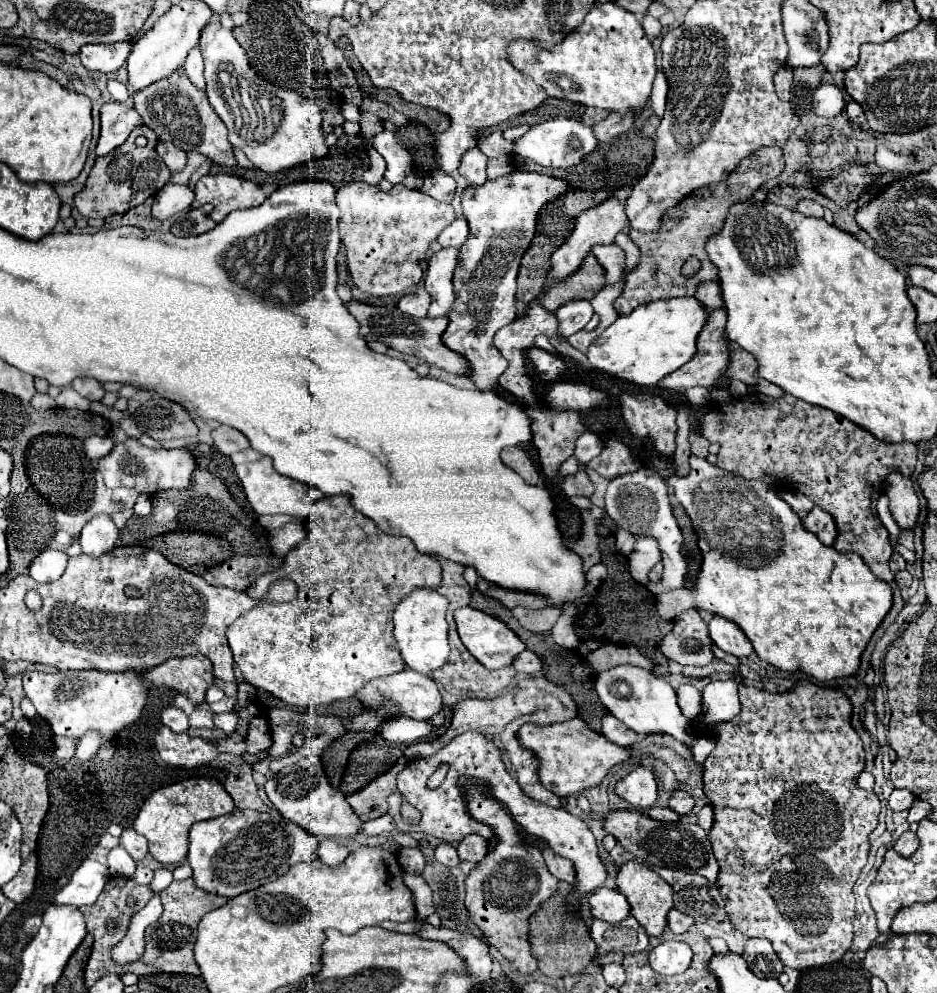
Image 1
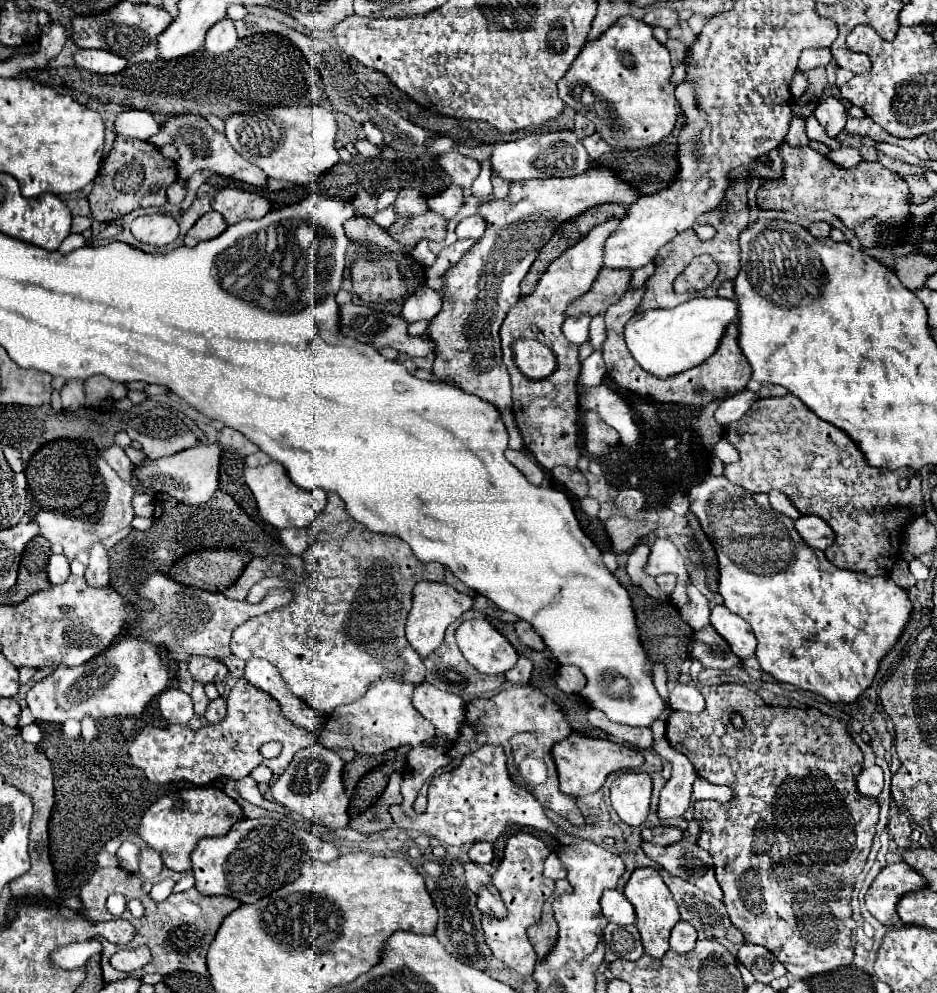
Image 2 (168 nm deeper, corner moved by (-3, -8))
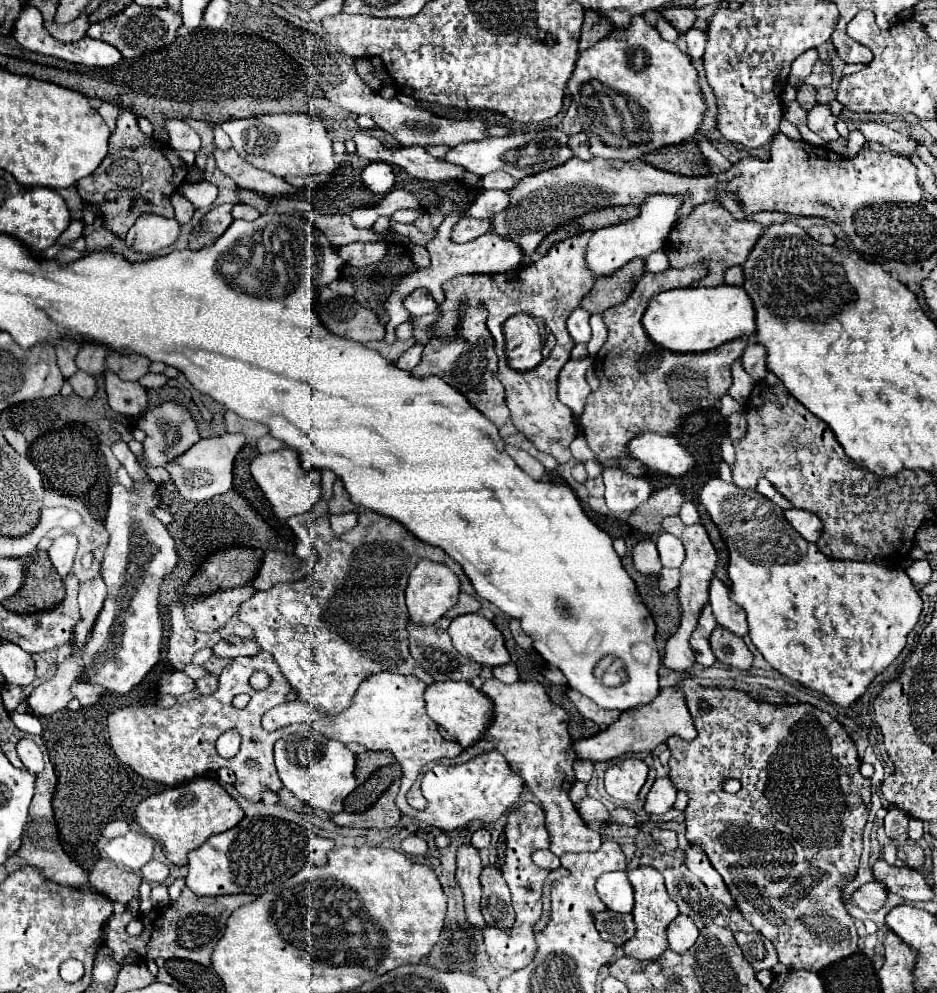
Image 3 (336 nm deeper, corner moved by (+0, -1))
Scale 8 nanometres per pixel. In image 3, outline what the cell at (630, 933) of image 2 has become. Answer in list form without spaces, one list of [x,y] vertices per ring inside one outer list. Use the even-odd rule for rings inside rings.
[[[605,910],[601,914],[595,914],[595,926],[603,940],[609,940],[617,946],[623,946],[635,934],[635,924],[631,914],[617,914]]]

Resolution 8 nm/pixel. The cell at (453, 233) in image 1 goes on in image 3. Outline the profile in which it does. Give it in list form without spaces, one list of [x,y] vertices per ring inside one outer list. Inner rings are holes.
[[[483,190],[469,208],[467,216],[493,218],[497,212],[505,210],[507,204],[509,204],[509,190]]]

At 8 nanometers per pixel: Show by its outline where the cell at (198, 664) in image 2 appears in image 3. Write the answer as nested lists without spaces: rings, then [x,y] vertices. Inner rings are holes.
[[[229,636],[229,640],[219,640],[215,646],[215,656],[219,658],[237,658],[237,656],[255,656],[261,652],[261,646],[253,642],[253,638],[239,638],[239,636]]]

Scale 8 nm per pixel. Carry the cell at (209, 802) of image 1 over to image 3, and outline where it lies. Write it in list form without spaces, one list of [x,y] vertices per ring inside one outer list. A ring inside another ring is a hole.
[[[197,778],[193,782],[153,794],[145,798],[135,810],[135,822],[139,828],[153,836],[155,842],[161,844],[167,860],[177,866],[185,866],[187,854],[193,848],[199,848],[209,836],[237,826],[243,816],[245,814],[239,804],[221,788],[221,784],[209,778]]]

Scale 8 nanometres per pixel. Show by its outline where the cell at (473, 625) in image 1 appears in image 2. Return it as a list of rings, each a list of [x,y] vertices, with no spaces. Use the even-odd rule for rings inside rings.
[[[470,619],[456,629],[456,643],[466,661],[484,675],[502,675],[518,661],[516,649],[486,619]]]

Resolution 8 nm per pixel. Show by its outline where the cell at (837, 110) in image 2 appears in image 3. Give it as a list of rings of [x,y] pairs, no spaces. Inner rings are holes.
[[[817,104],[817,106],[813,106],[809,110],[807,126],[817,136],[821,136],[825,142],[831,142],[831,140],[837,140],[839,138],[837,130],[835,130],[835,122],[837,122],[837,118],[831,114],[829,106],[825,106],[825,104]]]

